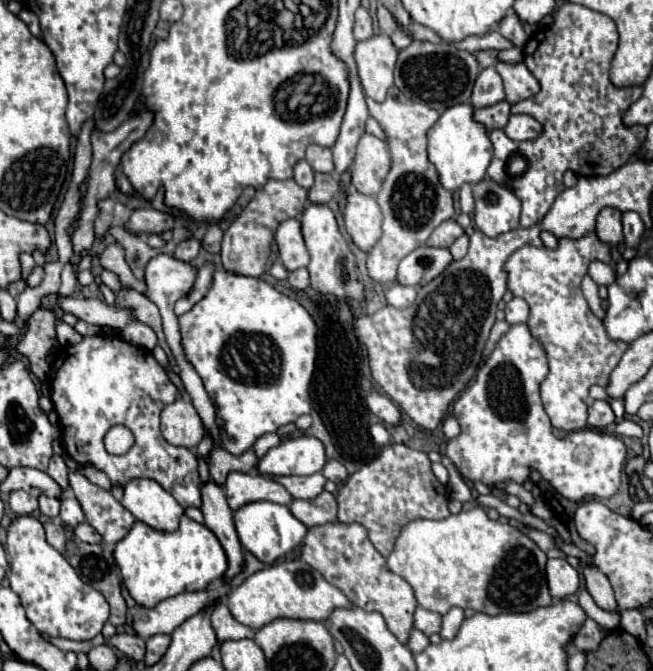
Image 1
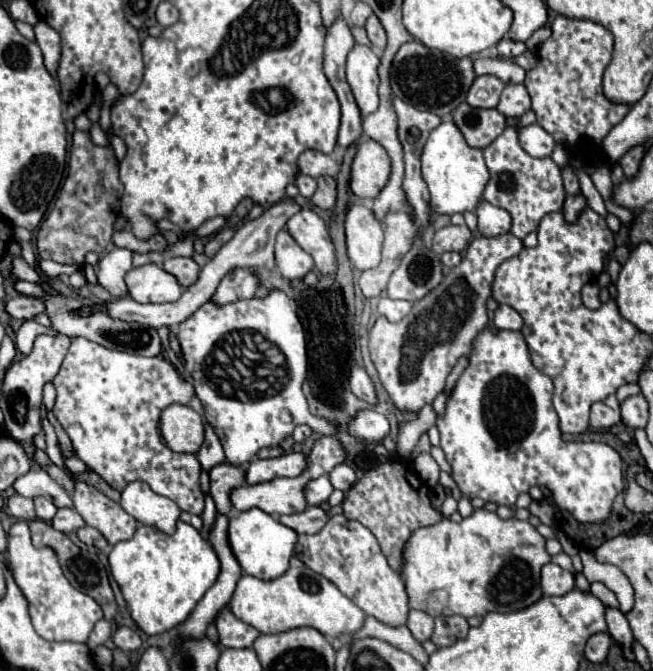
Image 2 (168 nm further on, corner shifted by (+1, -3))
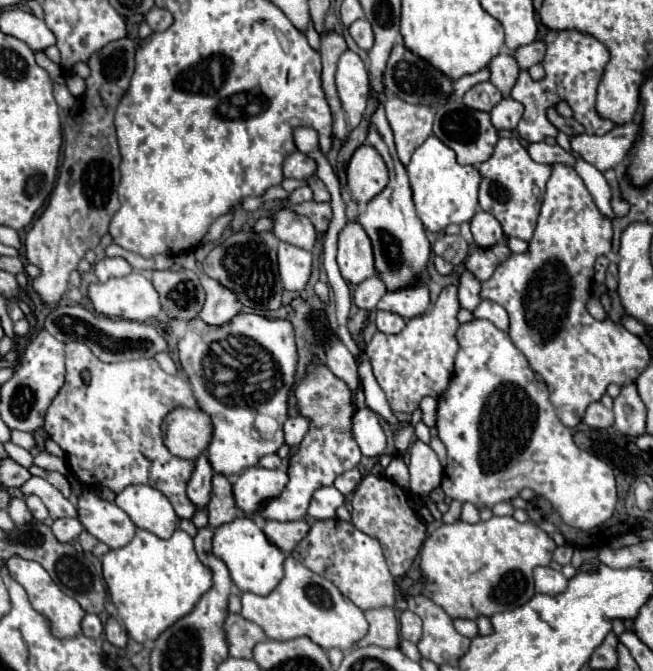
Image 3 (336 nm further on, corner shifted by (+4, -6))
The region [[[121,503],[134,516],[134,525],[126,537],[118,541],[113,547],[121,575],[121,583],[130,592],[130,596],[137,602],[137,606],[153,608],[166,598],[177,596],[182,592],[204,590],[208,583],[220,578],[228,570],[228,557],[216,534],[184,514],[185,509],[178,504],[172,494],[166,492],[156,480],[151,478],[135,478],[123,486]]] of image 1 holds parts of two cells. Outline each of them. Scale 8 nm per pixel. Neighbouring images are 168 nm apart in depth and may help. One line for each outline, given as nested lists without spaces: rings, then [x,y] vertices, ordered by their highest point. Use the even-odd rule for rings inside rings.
[[[135,478],[123,486],[121,503],[130,511],[135,521],[144,522],[154,530],[174,532],[179,527],[180,517],[185,509],[178,504],[172,494],[166,492],[156,480],[151,478]]]
[[[186,514],[180,517],[179,527],[174,532],[154,530],[144,522],[134,521],[134,525],[126,537],[118,541],[113,550],[121,575],[121,583],[137,602],[137,606],[145,608],[153,608],[161,600],[177,596],[182,592],[204,590],[211,580],[224,576],[228,570],[228,557],[226,557],[222,544],[216,538],[216,534],[205,524],[192,520]]]

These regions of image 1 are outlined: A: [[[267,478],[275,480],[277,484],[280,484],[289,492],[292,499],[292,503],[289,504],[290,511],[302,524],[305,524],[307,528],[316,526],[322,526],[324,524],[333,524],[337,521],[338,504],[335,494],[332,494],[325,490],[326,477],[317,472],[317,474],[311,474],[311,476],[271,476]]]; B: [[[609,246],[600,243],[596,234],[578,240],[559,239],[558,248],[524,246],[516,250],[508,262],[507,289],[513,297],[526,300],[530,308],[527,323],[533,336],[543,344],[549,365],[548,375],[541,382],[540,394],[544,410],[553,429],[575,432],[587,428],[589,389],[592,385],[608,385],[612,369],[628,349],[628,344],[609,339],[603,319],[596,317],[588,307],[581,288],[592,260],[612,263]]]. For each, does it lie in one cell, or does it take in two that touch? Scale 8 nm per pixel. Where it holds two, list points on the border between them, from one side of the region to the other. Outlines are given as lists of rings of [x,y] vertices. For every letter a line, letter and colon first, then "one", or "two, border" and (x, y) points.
A: two, border (324, 488), (313, 497), (293, 499)
B: one

